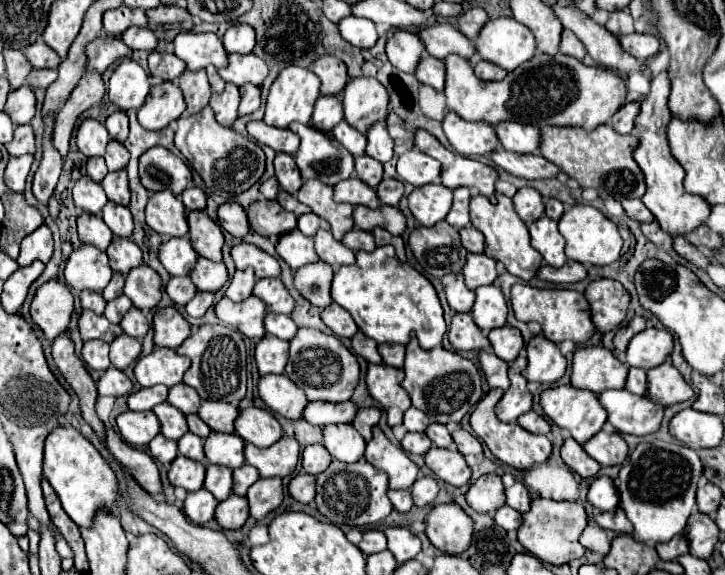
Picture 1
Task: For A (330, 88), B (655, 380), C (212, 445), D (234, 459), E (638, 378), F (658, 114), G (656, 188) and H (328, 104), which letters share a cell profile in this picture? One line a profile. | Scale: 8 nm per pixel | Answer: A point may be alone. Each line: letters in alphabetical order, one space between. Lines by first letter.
A
B
C D
E
F G
H

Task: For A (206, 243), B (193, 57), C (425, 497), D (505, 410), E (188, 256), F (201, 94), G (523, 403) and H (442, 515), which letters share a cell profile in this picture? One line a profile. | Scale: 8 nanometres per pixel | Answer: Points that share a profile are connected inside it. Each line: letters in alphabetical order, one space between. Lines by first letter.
A
B
C
D G
E
F
H

